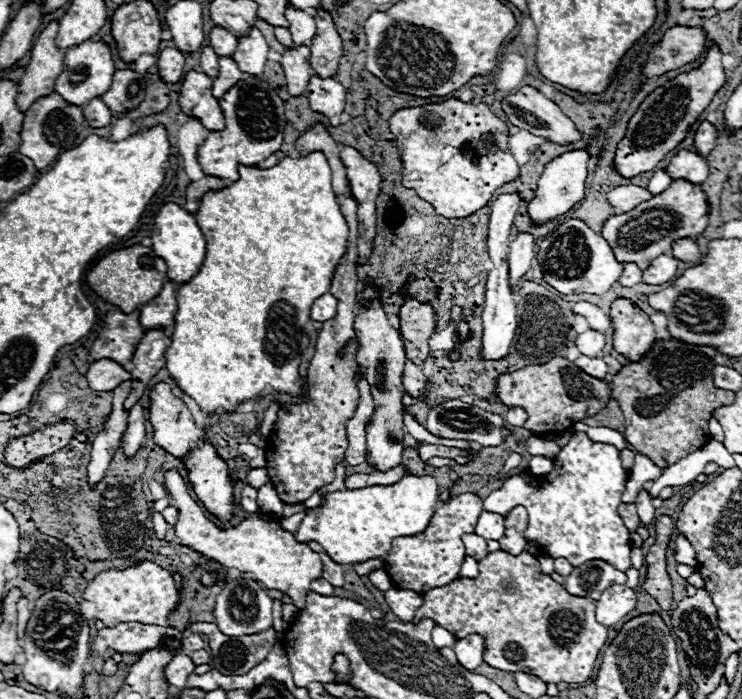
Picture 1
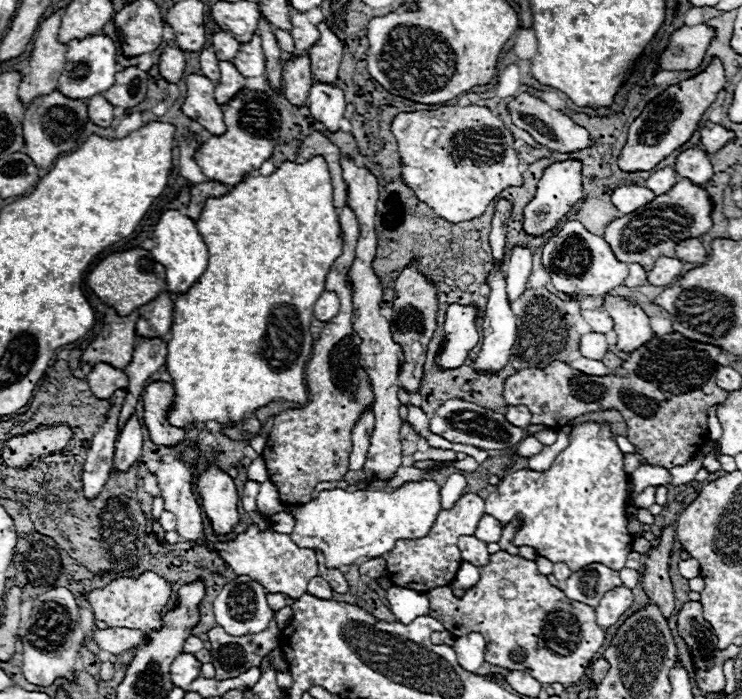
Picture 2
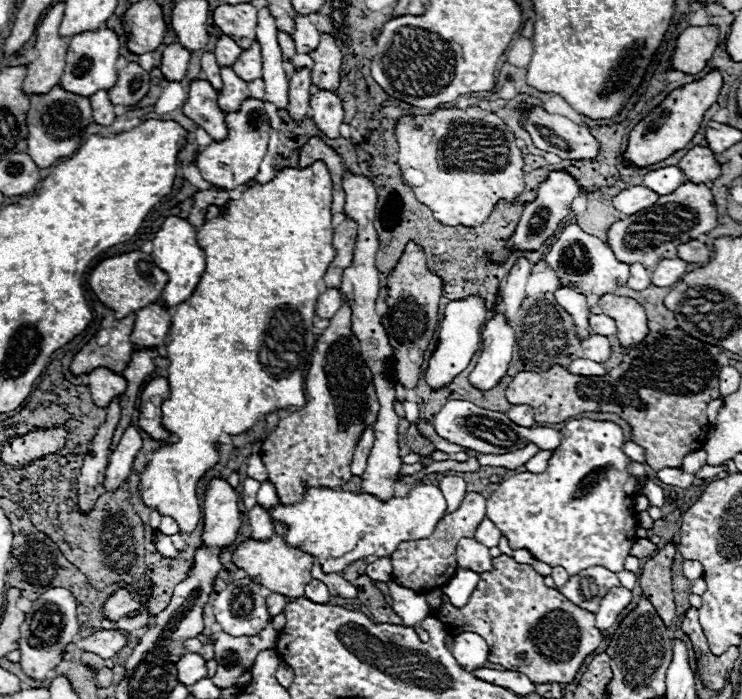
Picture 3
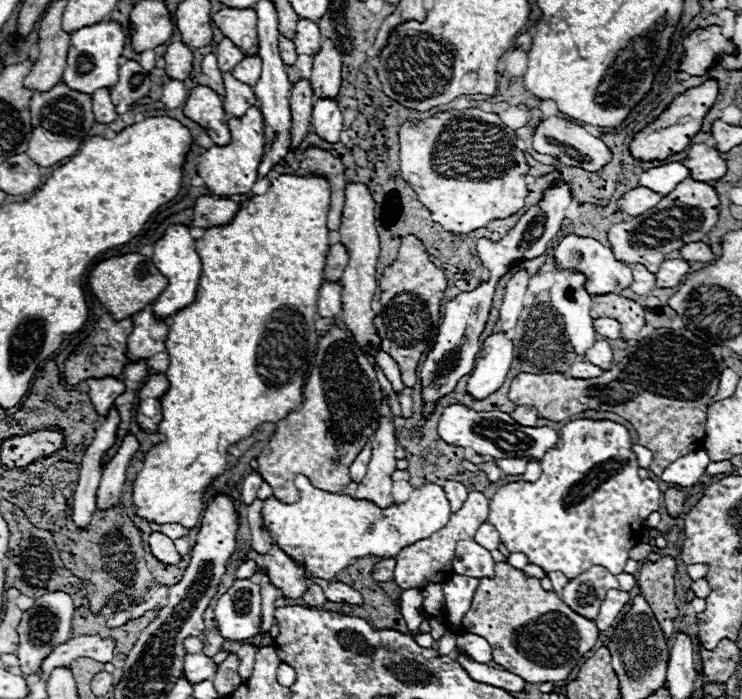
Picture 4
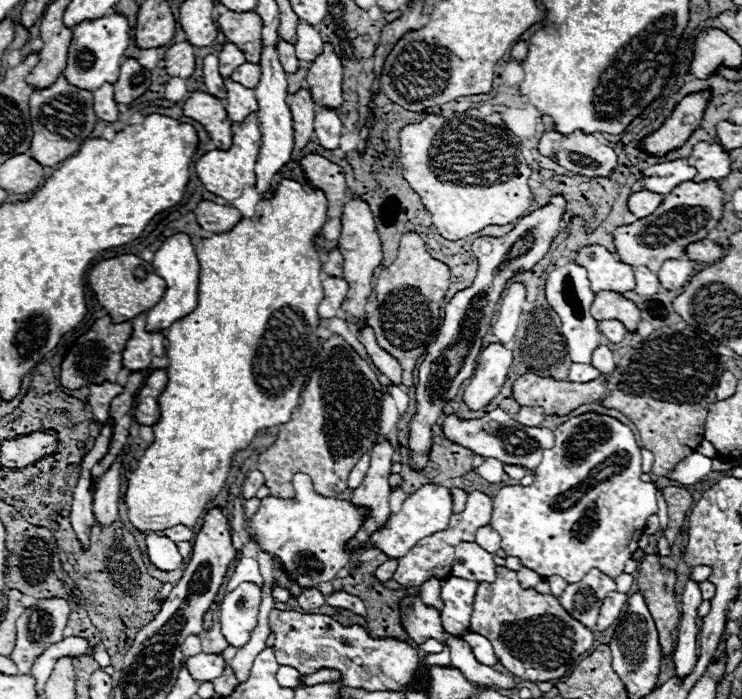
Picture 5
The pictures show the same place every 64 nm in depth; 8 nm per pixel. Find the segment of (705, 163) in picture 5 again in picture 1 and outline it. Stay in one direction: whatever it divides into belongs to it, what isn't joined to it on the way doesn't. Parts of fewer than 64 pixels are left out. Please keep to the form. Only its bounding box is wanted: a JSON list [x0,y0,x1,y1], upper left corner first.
[664,150,708,184]

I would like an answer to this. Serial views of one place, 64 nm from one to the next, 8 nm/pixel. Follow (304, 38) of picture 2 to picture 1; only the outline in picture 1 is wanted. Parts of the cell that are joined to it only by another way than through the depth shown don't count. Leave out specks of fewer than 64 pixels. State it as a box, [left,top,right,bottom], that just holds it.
[284,6,316,44]

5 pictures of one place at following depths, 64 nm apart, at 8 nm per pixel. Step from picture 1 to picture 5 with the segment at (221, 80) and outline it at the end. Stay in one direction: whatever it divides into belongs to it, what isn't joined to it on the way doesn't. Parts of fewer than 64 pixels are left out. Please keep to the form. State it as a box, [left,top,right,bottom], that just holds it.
[224,76,258,122]

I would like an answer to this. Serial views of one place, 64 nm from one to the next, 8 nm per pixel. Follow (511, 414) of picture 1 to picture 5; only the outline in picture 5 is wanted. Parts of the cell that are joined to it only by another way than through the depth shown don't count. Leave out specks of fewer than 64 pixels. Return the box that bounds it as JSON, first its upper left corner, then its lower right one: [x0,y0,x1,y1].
[514,406,546,426]

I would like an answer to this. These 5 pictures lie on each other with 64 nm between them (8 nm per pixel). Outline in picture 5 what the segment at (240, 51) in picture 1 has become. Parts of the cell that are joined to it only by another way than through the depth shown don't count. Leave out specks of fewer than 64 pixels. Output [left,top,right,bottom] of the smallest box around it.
[232,62,260,88]

